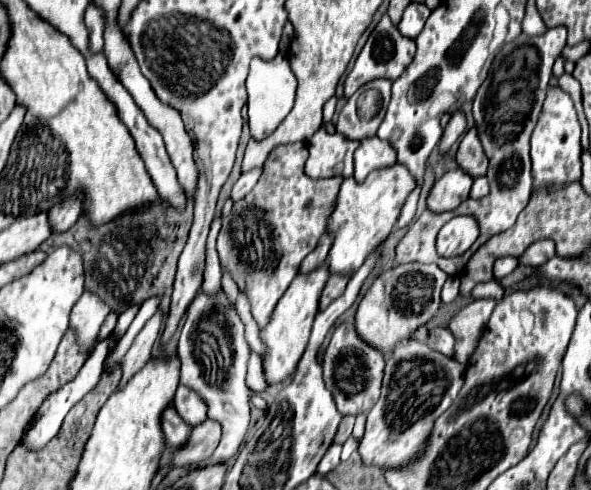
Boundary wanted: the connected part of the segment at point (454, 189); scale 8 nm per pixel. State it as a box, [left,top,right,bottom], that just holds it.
[428,170,474,212]

